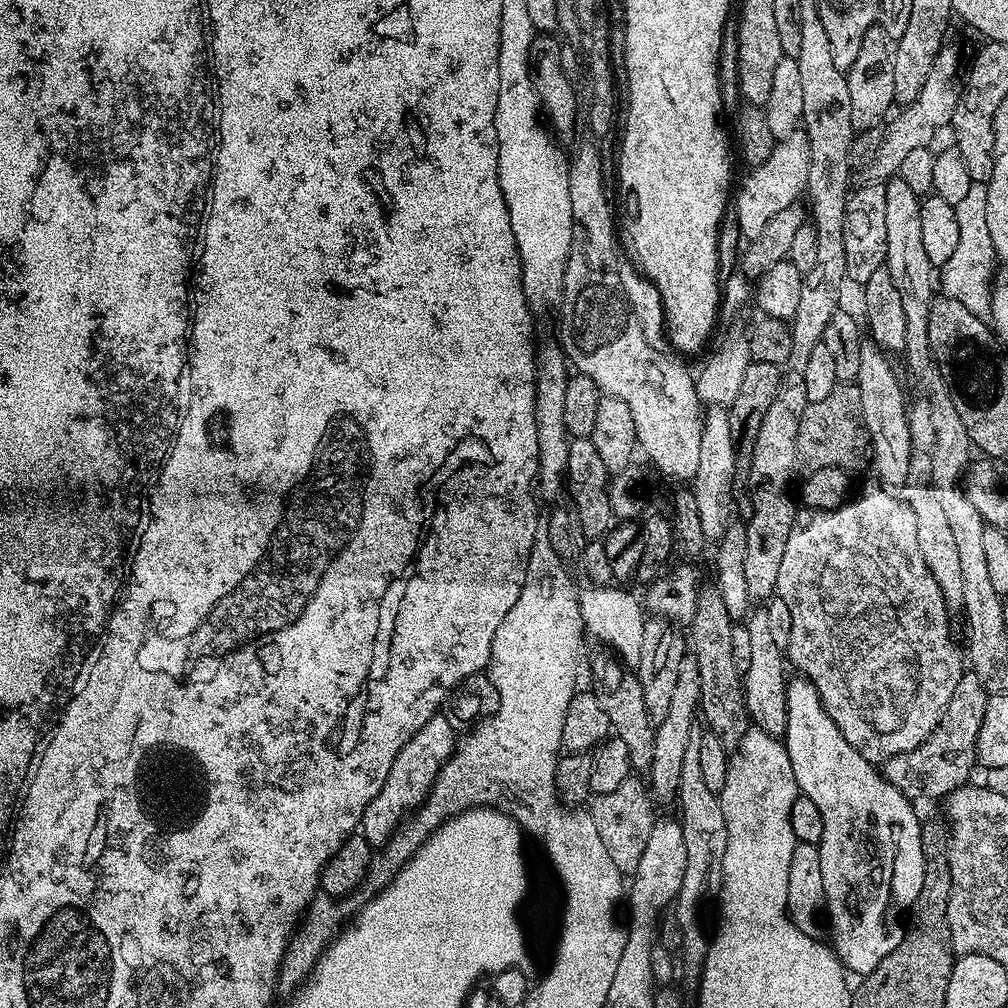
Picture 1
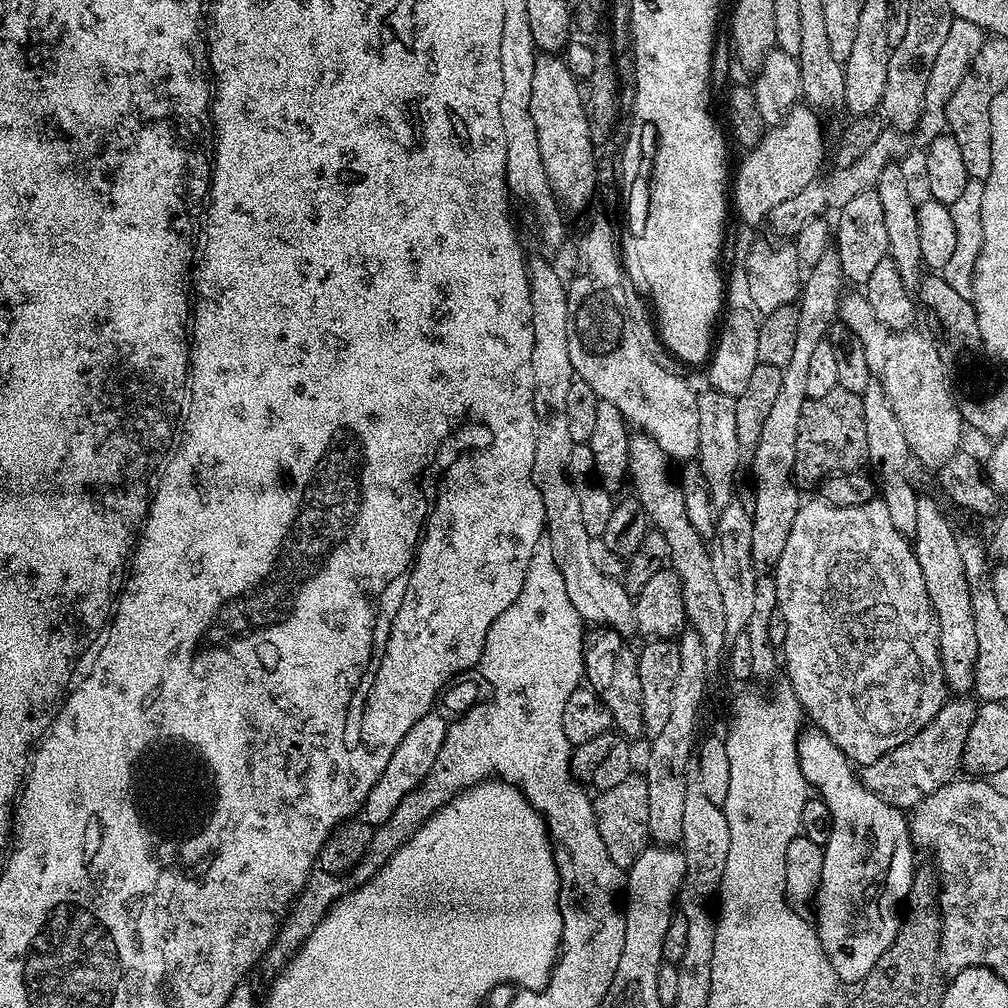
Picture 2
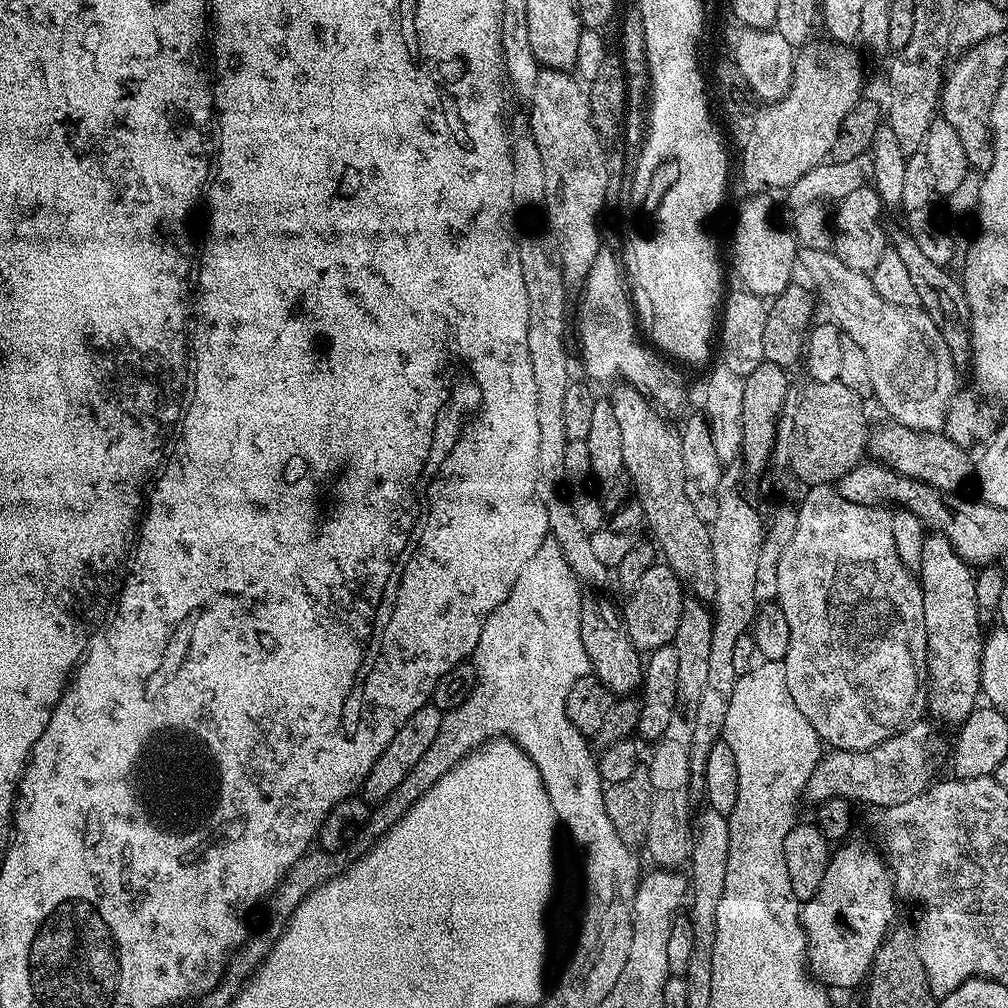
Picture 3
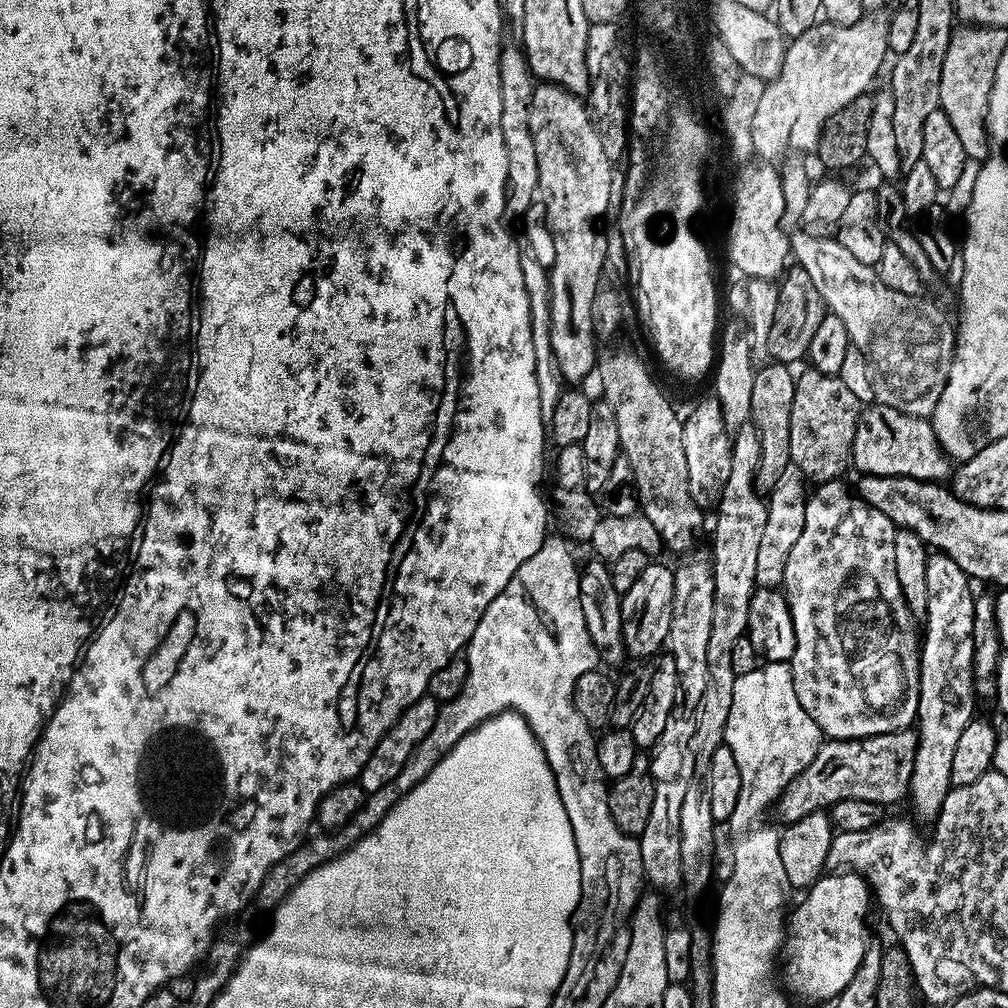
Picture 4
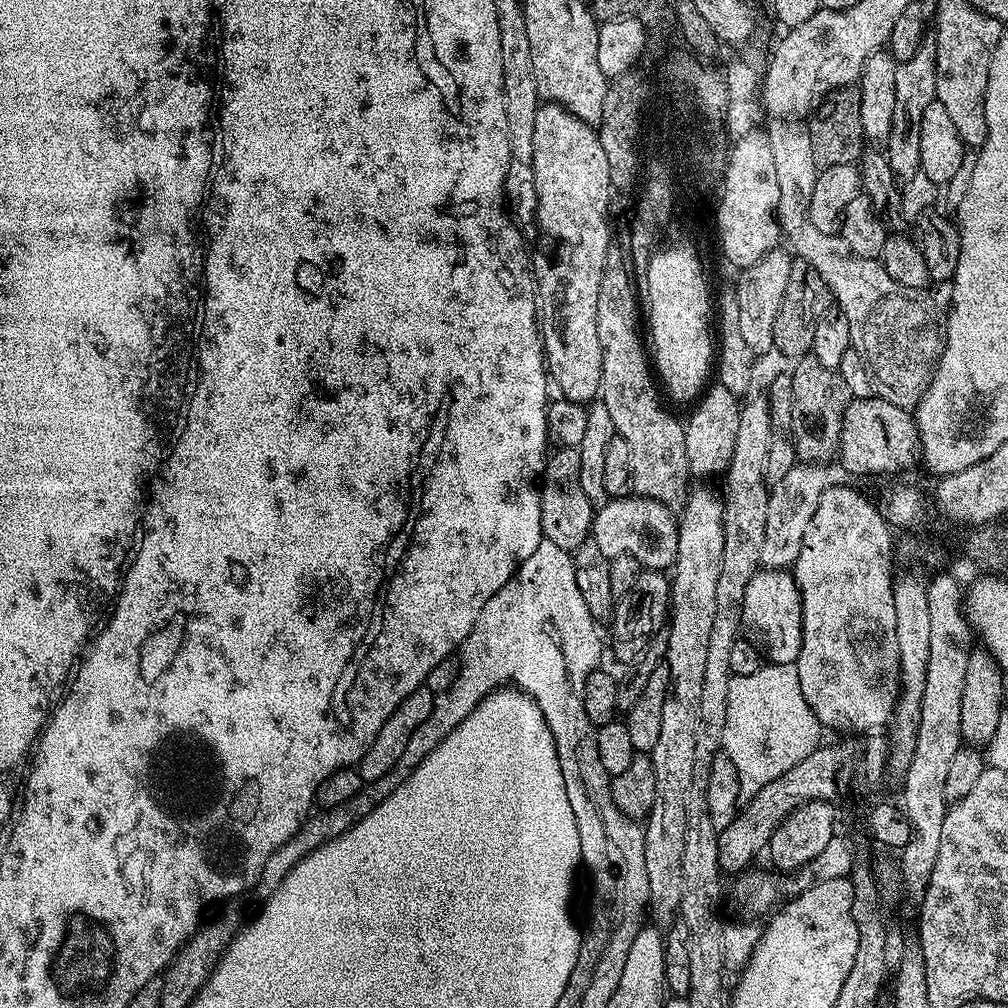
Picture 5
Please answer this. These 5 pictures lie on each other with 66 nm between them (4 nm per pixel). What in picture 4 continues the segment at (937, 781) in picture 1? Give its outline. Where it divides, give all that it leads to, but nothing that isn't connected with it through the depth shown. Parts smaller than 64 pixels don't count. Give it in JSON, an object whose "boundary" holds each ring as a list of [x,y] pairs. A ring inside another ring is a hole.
{"boundary":[[[903,728],[865,740],[825,739],[818,754],[814,754],[814,762],[789,782],[776,801],[775,819],[787,826],[798,822],[798,818],[806,818],[806,814],[828,810],[843,799],[861,799],[883,806],[903,801],[908,795],[910,774],[914,770],[916,738],[917,733],[912,728]]]}

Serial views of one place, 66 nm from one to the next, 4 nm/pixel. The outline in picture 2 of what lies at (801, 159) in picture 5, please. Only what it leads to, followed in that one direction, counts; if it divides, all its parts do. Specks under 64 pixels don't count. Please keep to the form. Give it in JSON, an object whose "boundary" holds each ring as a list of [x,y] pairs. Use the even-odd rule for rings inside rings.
{"boundary":[[[863,294],[845,295],[838,316],[851,332],[858,334],[858,342],[862,342],[862,350],[866,350],[866,362],[874,380],[885,391],[911,455],[926,467],[939,470],[955,452],[961,451],[960,435],[966,432],[966,425],[960,419],[956,394],[946,366],[942,366],[935,339],[917,330],[895,332],[887,328],[874,318],[874,310],[870,310],[870,302]]]}

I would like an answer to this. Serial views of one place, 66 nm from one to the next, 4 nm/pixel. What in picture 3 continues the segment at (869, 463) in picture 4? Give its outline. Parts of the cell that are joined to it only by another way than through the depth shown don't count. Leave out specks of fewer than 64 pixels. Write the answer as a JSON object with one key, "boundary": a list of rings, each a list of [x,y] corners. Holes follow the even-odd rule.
{"boundary":[[[887,422],[868,438],[867,451],[885,468],[892,468],[912,480],[921,480],[943,492],[959,493],[974,472],[969,453],[943,434],[924,435],[895,422]]]}

